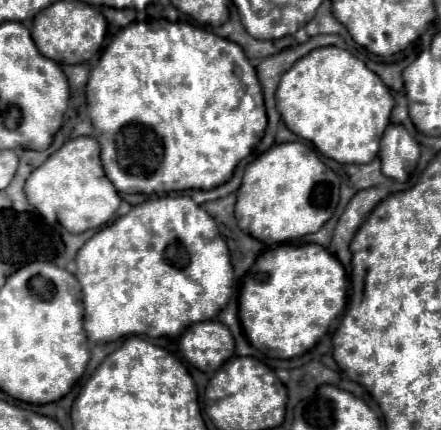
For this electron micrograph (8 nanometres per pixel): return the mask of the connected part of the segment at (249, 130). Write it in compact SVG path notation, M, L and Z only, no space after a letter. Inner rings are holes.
M168 19L134 21L128 27L120 29L114 35L112 43L104 49L98 65L90 73L90 79L86 83L86 99L88 99L88 115L92 119L92 125L96 129L96 139L102 149L102 165L104 165L106 177L114 183L118 191L124 191L124 193L150 195L150 193L172 193L172 191L184 191L184 189L214 189L232 177L236 165L252 153L252 149L258 145L266 129L262 87L256 77L256 69L250 65L242 47L224 37L214 35L208 29L202 29L190 23L178 23L178 21L172 23Z

